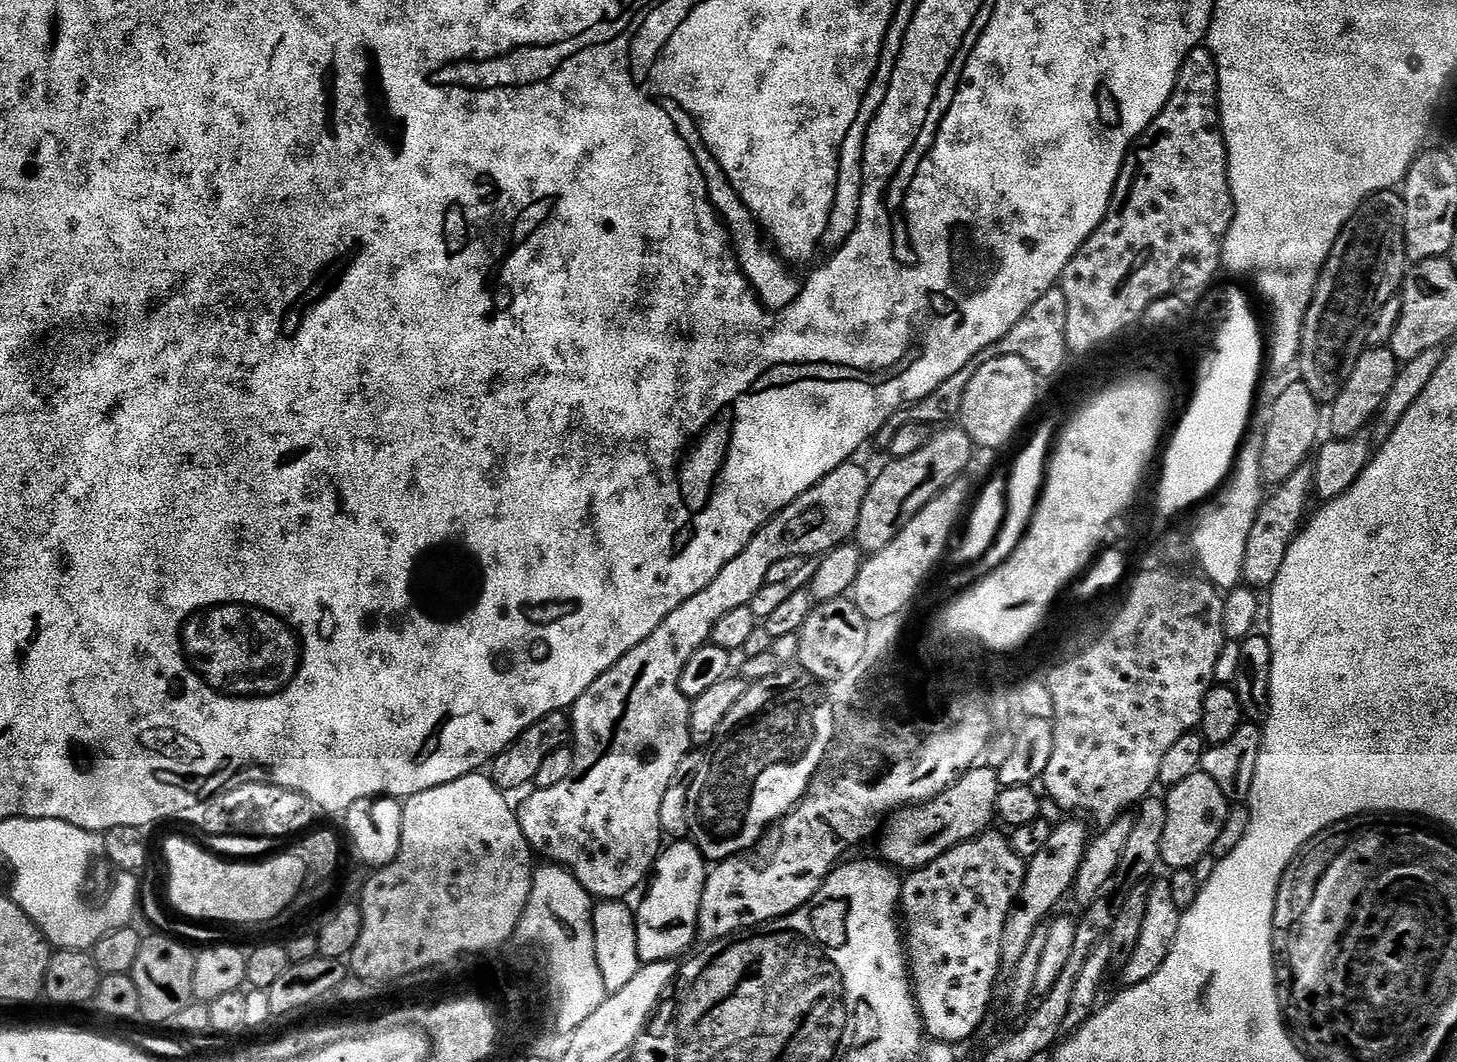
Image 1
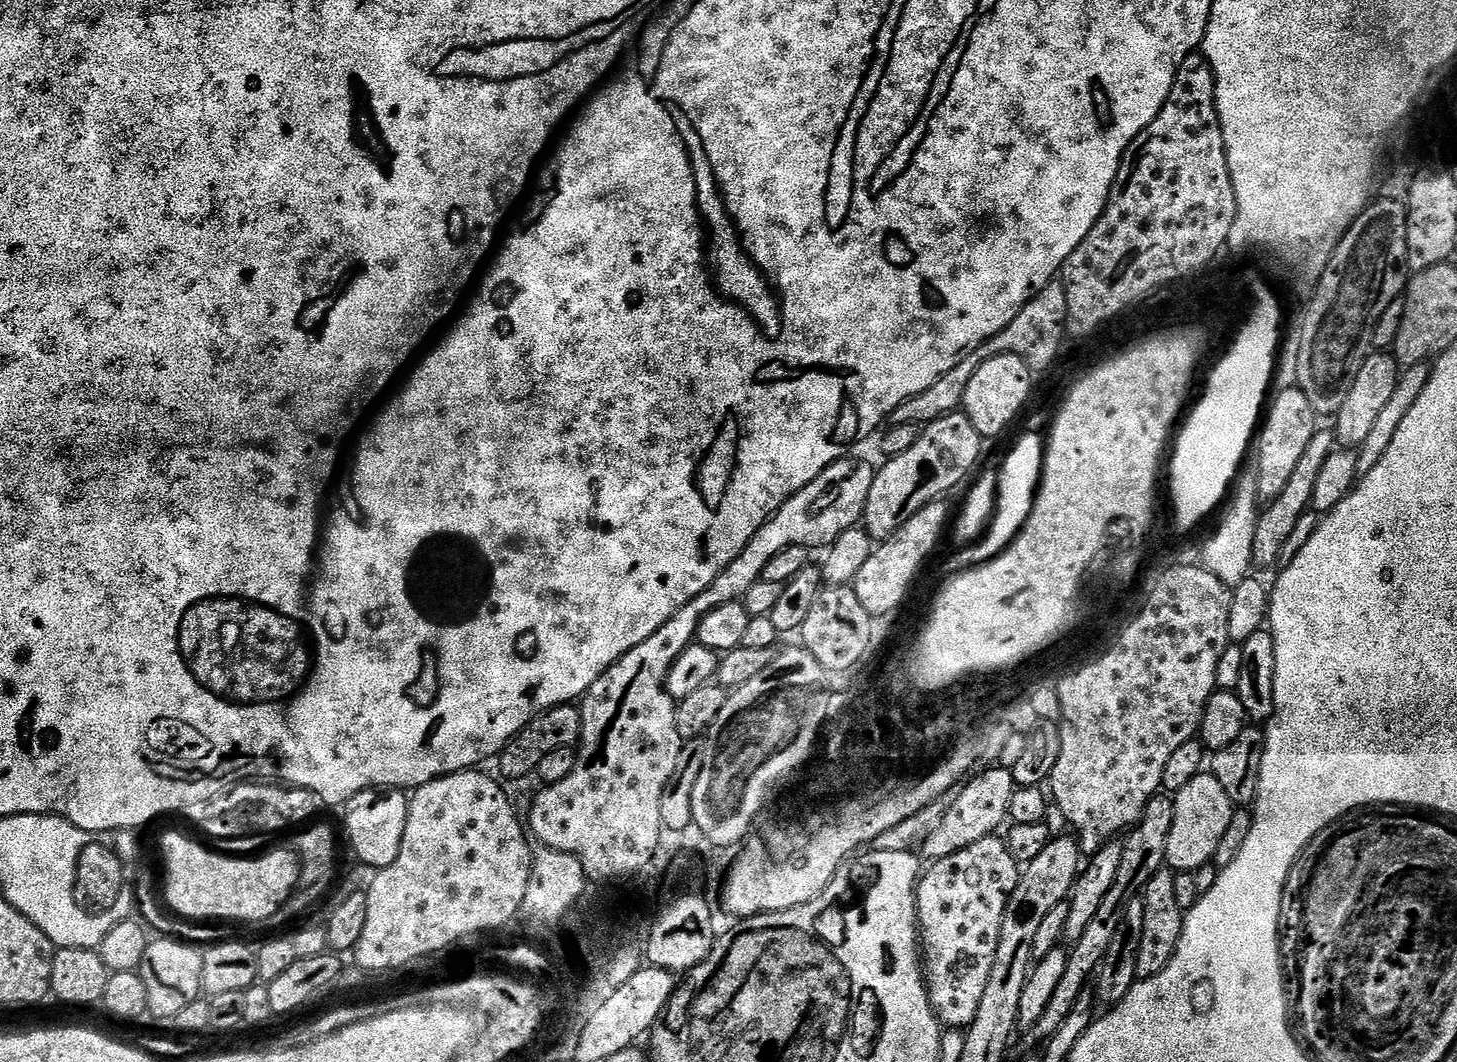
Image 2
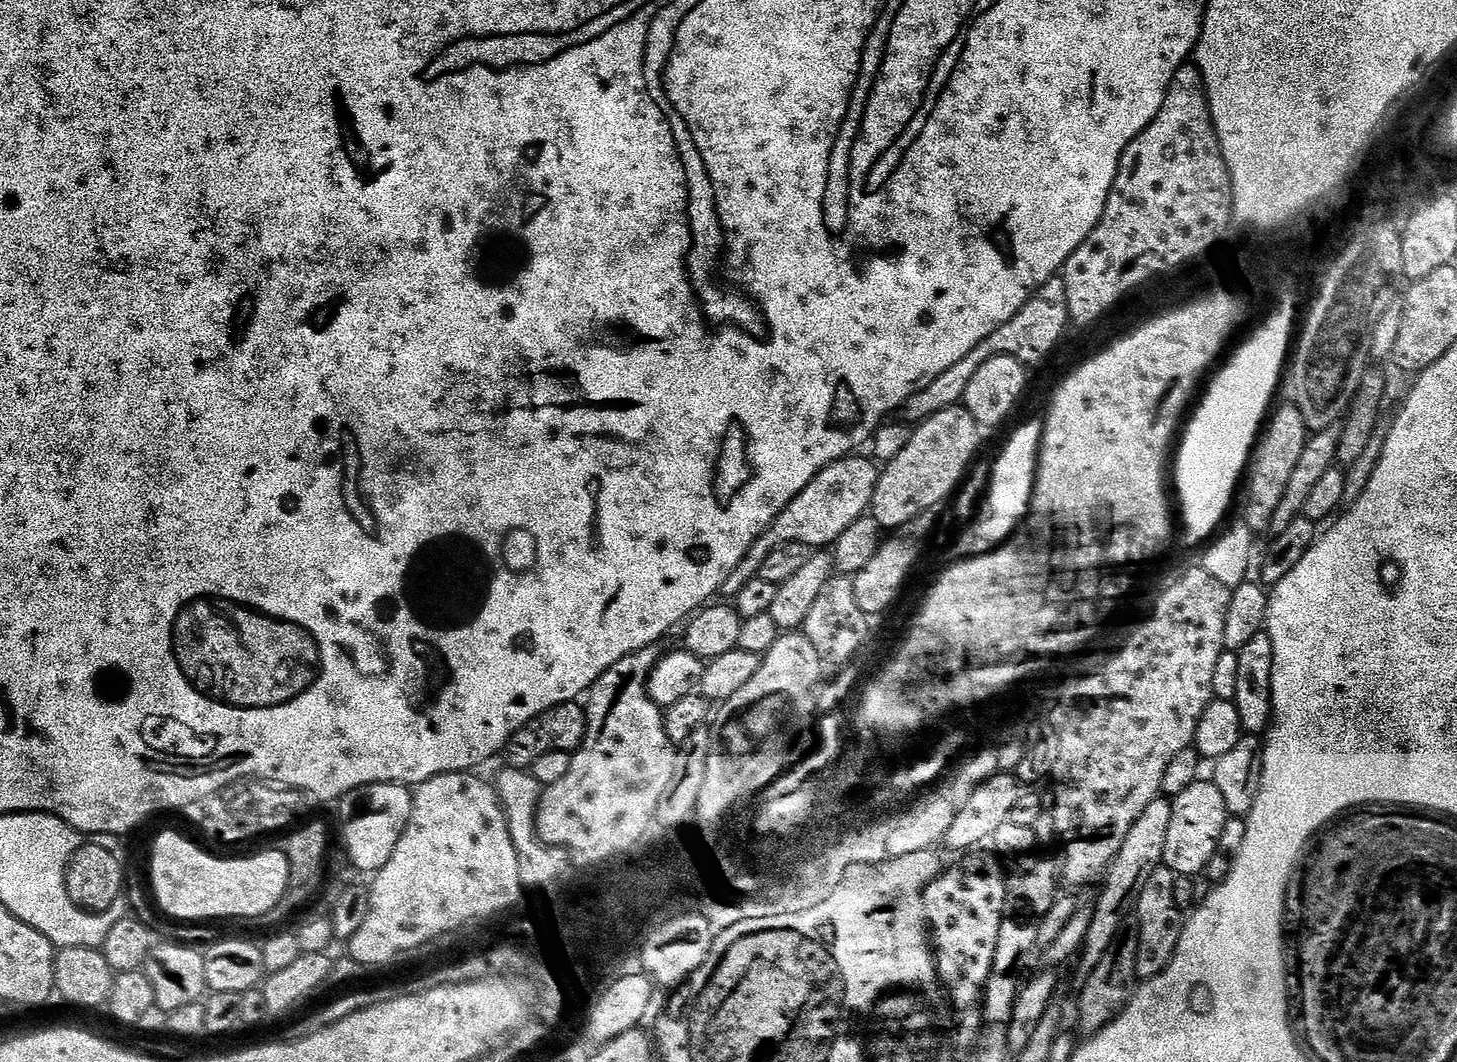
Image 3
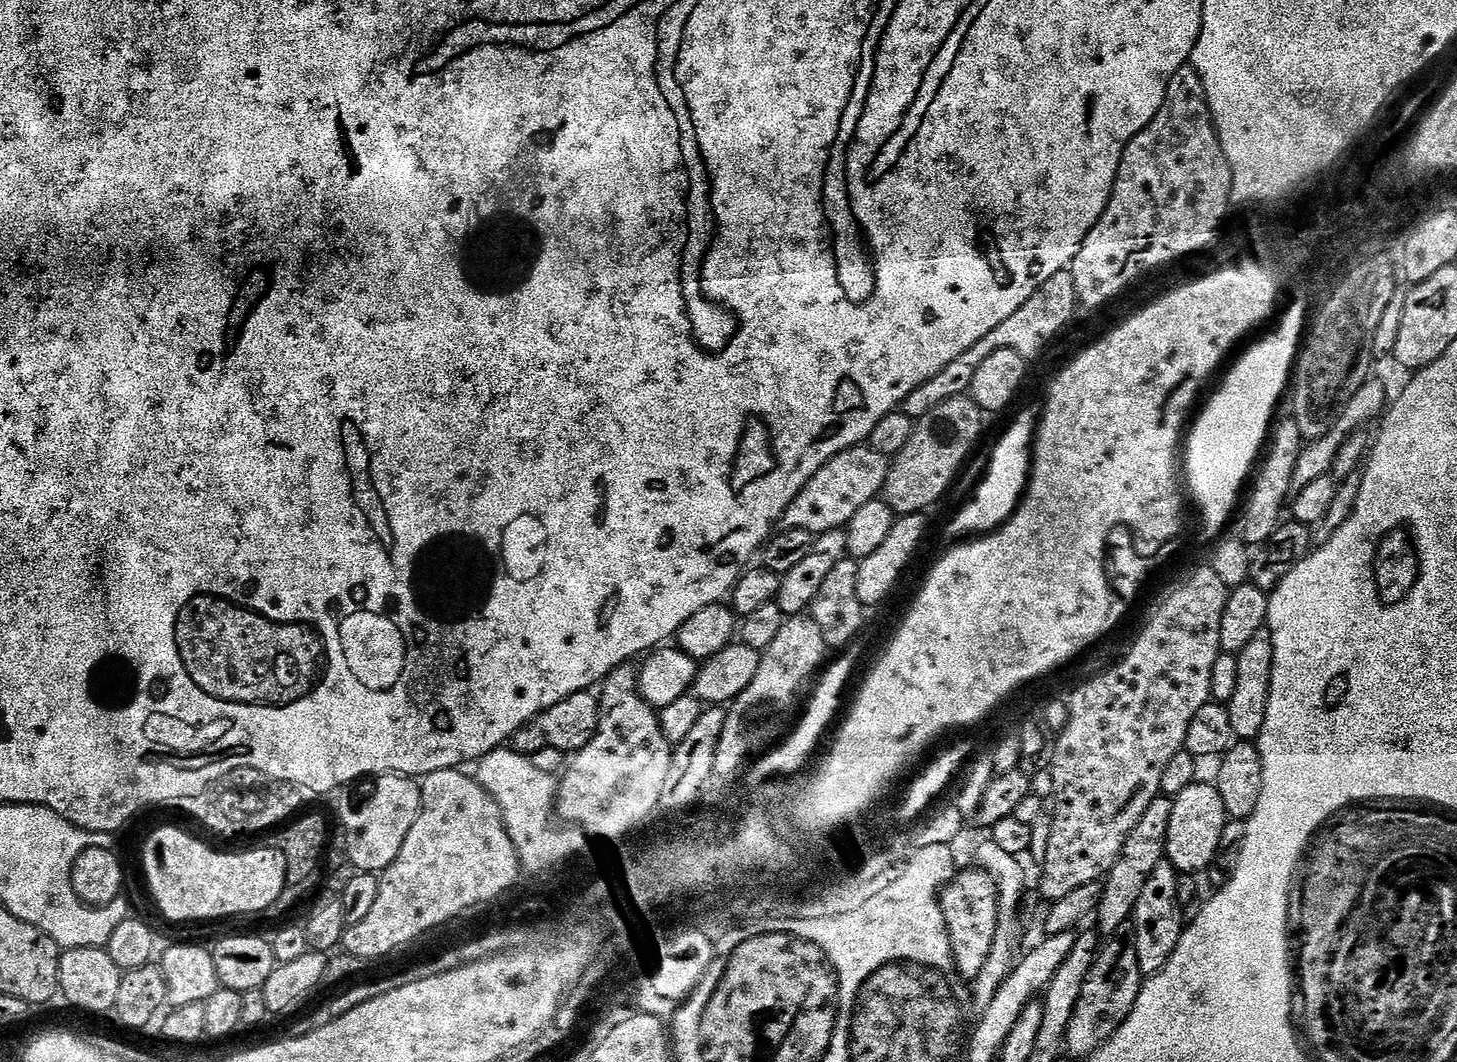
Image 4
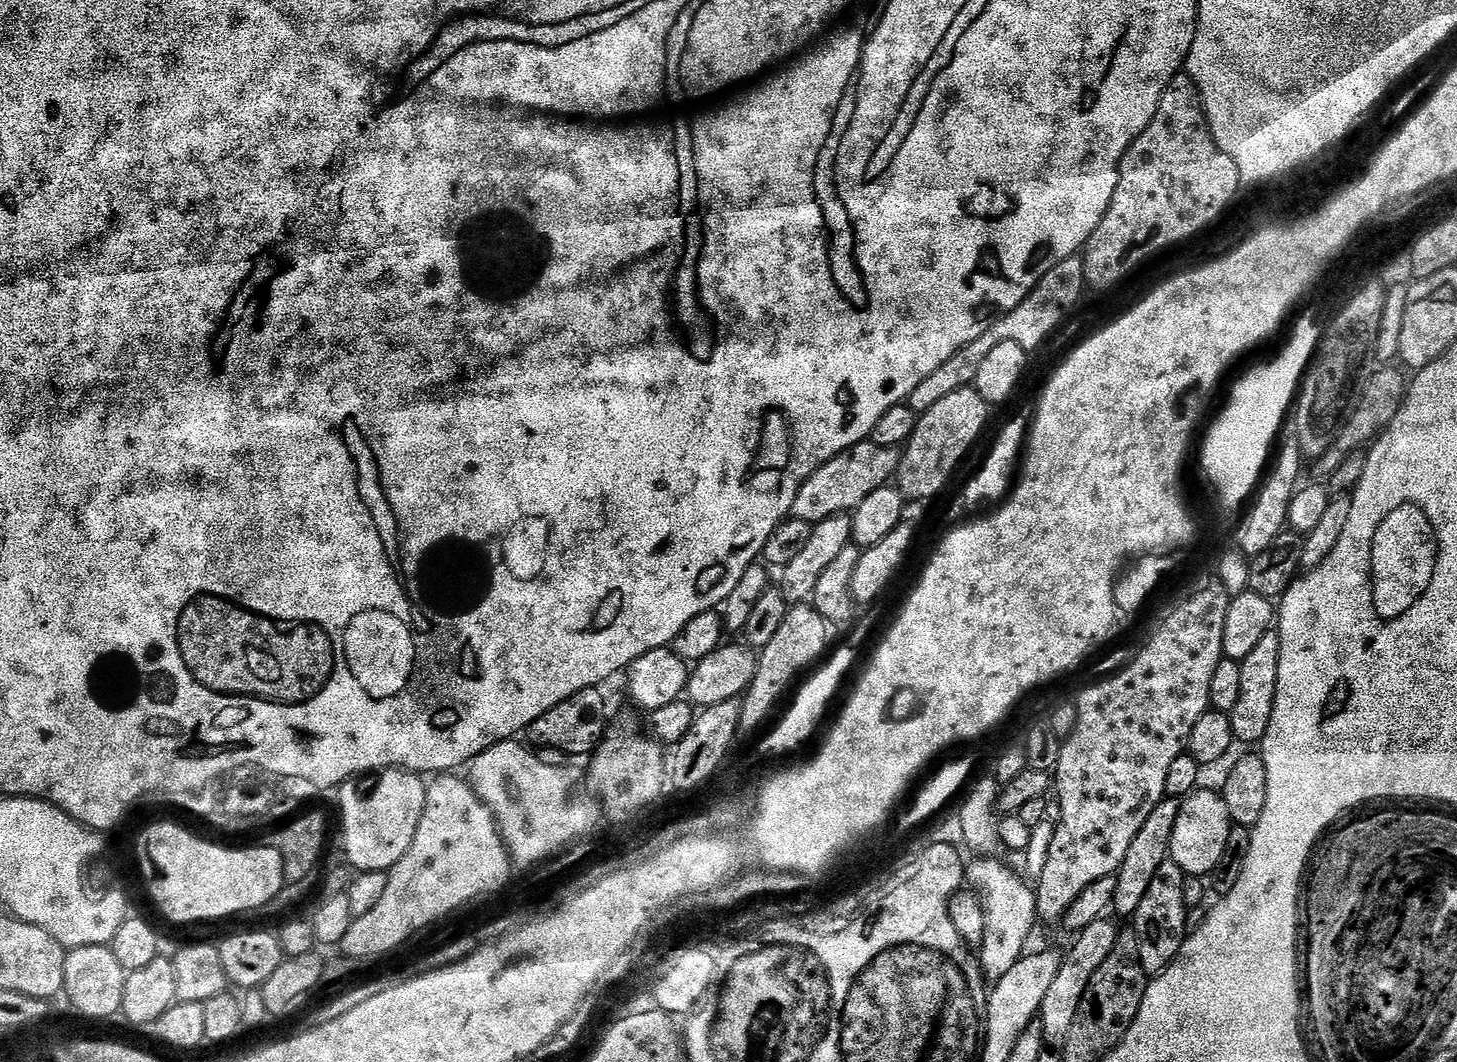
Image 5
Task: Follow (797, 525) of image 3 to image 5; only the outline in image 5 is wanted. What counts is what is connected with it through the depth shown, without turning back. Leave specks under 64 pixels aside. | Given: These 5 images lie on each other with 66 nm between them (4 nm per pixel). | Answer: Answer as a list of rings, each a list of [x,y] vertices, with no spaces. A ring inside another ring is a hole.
[[[861,442],[847,452],[839,452],[837,456],[821,464],[818,471],[801,486],[792,503],[791,515],[814,525],[839,512],[851,513],[862,502],[862,498],[889,483],[897,469],[892,464],[895,452],[895,448],[883,448],[869,442]]]

